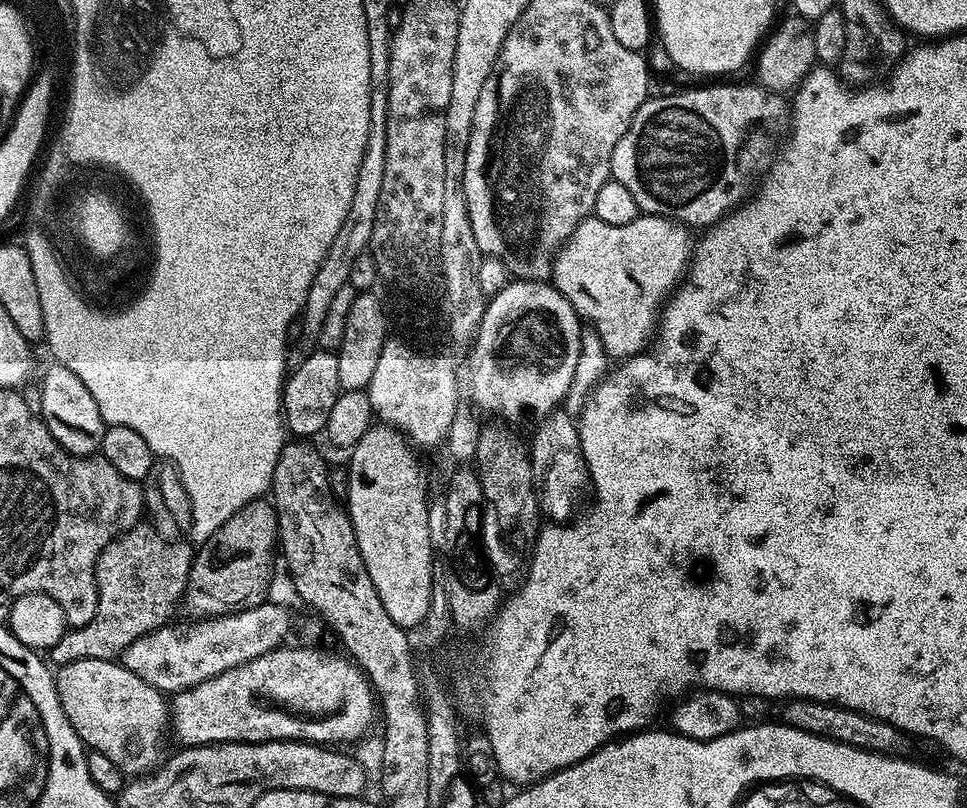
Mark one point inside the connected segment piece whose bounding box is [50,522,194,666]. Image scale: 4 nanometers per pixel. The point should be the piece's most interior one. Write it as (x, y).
(140, 575)

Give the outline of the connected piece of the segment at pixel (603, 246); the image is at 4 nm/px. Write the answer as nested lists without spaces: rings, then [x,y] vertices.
[[[641,214],[634,218],[634,222],[626,222],[626,226],[610,226],[610,222],[602,222],[598,217],[590,215],[582,222],[578,222],[578,226],[568,235],[567,240],[560,245],[552,261],[551,283],[556,285],[556,289],[563,294],[566,302],[570,302],[570,306],[576,311],[581,321],[587,322],[596,331],[598,338],[602,338],[602,346],[608,352],[609,357],[627,358],[635,356],[649,343],[654,332],[654,325],[658,320],[658,313],[665,303],[666,297],[677,287],[682,273],[689,267],[690,240],[688,244],[688,235],[690,235],[690,232],[685,225],[674,220],[667,220],[664,216]]]

